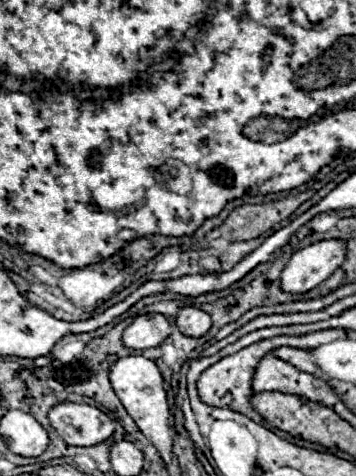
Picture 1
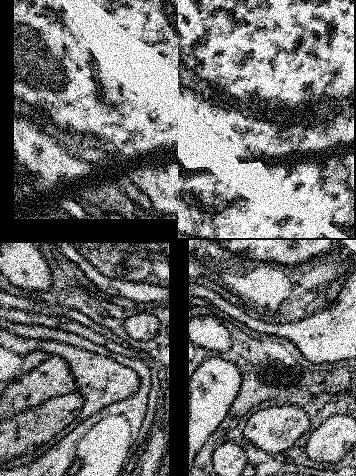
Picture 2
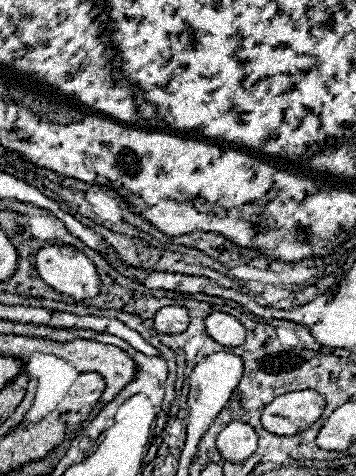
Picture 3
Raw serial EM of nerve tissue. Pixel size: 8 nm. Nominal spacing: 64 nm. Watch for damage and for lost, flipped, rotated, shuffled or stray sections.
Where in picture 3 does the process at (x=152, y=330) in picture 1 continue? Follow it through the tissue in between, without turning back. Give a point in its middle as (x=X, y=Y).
(x=224, y=329)

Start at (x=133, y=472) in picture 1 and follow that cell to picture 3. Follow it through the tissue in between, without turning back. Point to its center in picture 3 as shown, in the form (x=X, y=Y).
(x=238, y=441)

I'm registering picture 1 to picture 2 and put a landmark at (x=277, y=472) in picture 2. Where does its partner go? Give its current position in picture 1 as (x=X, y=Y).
(x=76, y=466)

